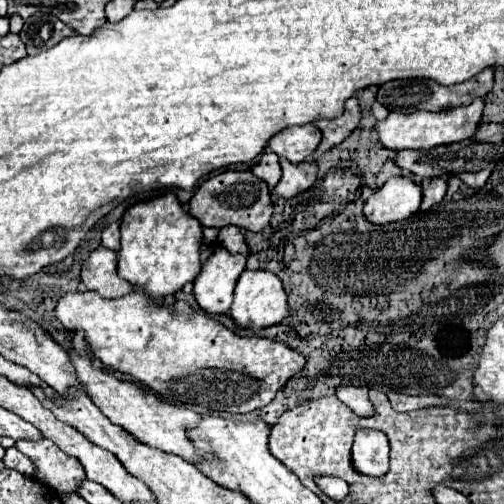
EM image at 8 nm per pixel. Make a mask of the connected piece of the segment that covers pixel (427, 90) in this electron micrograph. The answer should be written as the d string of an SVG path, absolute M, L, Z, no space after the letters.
M483 69L479 75L471 77L469 81L463 81L459 85L443 87L431 79L401 79L401 81L389 81L379 87L377 101L387 107L389 111L401 111L401 113L415 113L415 111L443 111L451 107L469 105L475 97L485 97L493 87L493 69Z

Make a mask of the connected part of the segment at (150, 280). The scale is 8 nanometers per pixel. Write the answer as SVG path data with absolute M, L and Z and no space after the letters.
M173 193L157 199L137 203L127 209L121 219L121 249L119 249L119 277L139 287L153 301L175 295L187 283L193 283L201 271L199 249L203 243L201 223L183 211Z

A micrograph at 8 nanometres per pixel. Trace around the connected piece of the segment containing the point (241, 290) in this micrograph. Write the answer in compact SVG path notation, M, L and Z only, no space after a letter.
M243 271L235 287L235 301L231 305L229 315L239 329L249 329L249 331L261 331L265 327L279 325L283 319L287 319L289 303L279 277L269 271Z

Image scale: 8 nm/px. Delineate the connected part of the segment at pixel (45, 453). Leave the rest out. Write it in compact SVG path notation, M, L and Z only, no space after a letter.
M19 439L15 447L33 459L37 469L37 481L49 485L59 495L71 493L77 489L81 481L85 481L85 471L81 463L69 455L65 455L53 441L49 439Z

